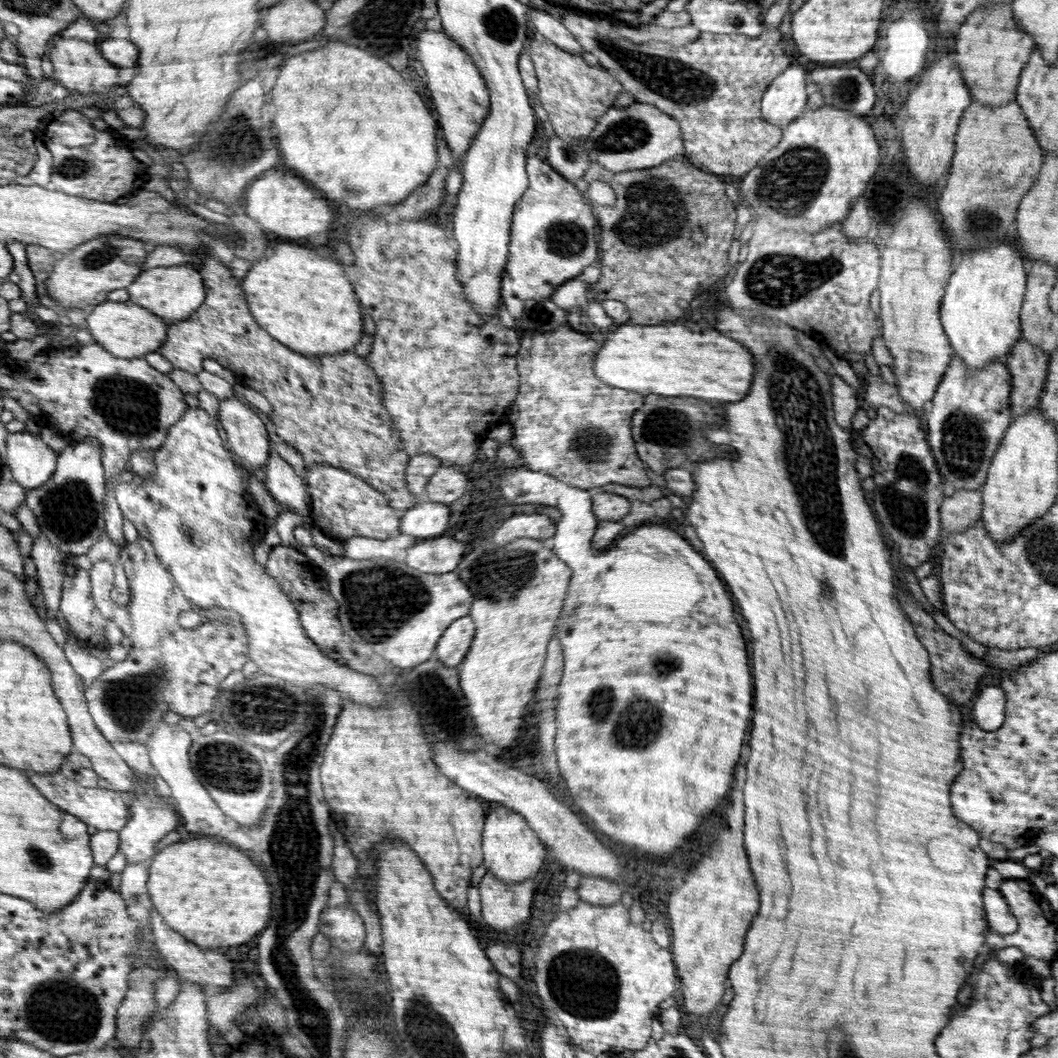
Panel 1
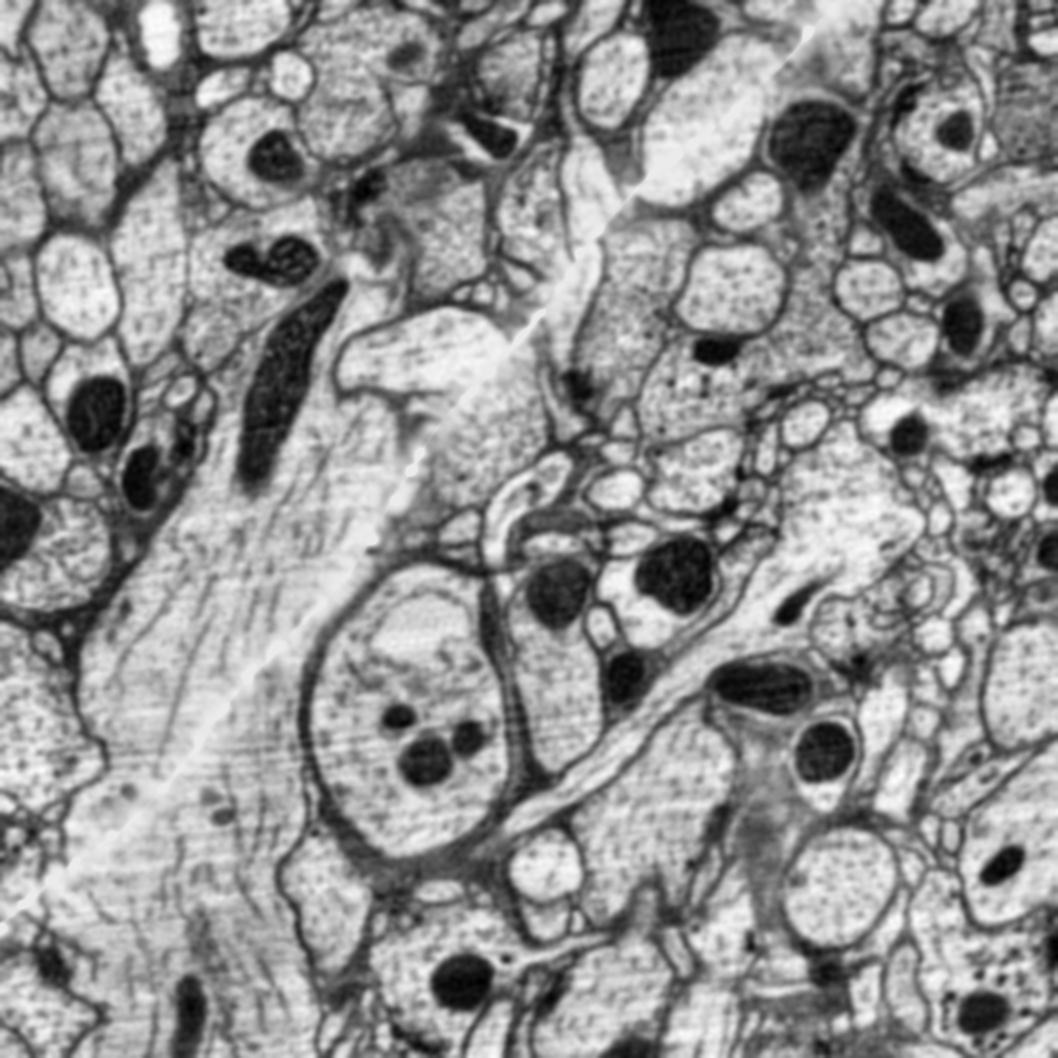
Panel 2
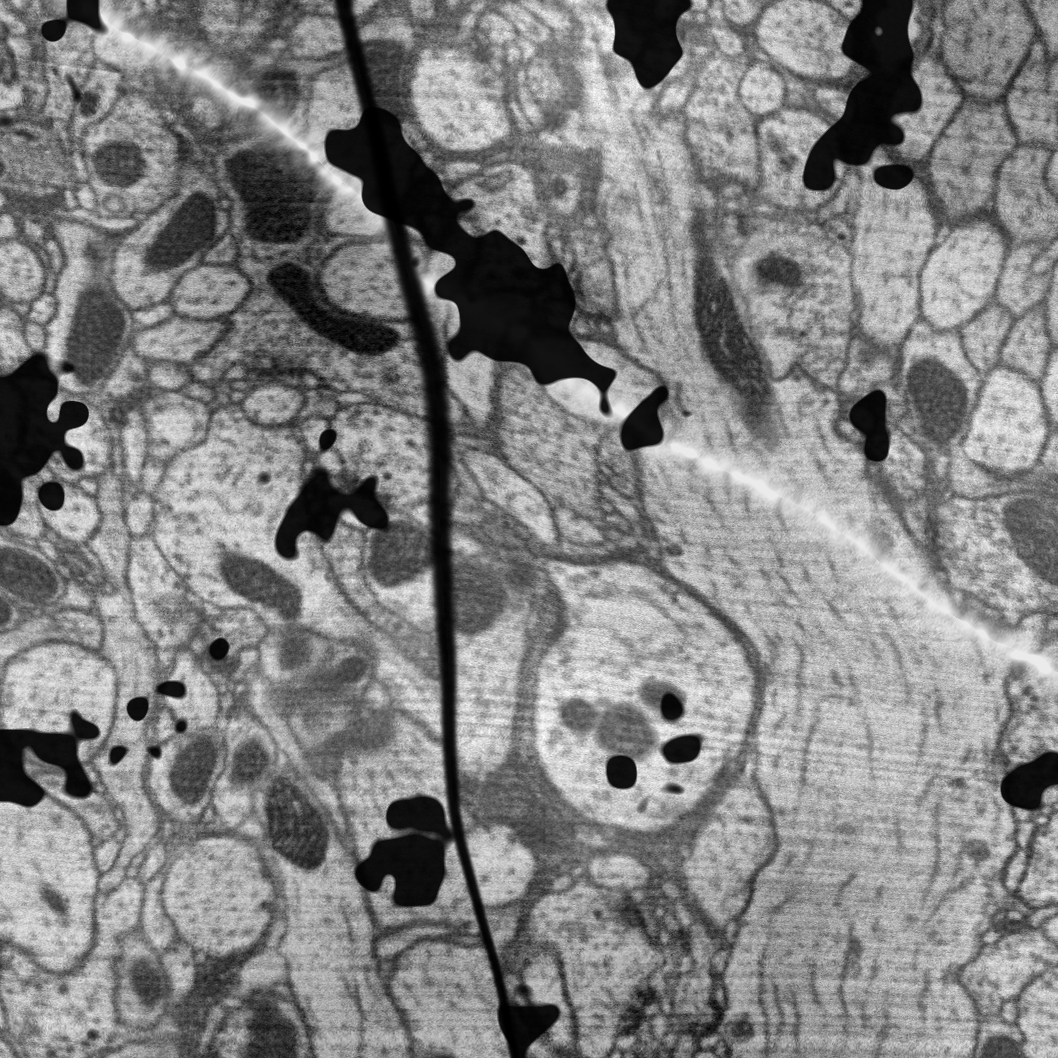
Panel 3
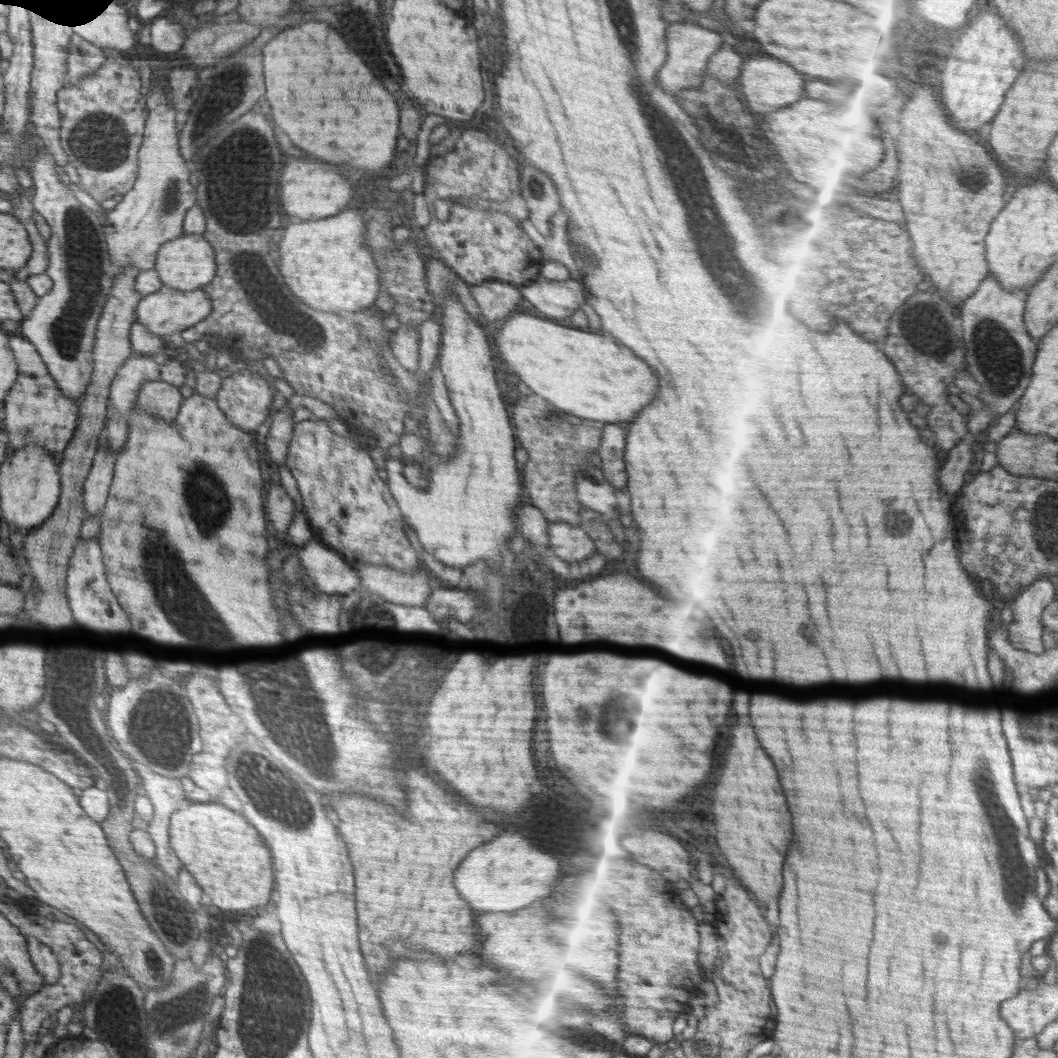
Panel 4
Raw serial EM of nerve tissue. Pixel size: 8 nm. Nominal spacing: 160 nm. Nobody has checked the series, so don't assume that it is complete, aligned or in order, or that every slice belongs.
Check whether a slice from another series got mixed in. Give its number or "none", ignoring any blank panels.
none

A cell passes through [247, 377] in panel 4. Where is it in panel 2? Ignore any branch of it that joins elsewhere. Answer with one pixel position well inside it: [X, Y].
[800, 426]

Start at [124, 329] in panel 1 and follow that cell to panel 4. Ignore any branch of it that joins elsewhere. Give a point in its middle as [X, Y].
[166, 312]

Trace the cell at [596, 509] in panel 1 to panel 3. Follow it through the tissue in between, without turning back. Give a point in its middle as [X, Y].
[576, 527]

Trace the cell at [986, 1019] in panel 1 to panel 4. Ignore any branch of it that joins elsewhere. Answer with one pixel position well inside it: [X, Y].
[1028, 1015]

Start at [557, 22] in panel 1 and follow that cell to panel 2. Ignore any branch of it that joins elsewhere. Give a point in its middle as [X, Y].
[543, 14]

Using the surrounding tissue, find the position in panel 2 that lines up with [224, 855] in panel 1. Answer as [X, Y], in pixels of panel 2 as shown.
[829, 854]

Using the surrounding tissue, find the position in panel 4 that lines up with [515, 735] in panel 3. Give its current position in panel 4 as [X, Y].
[532, 747]

